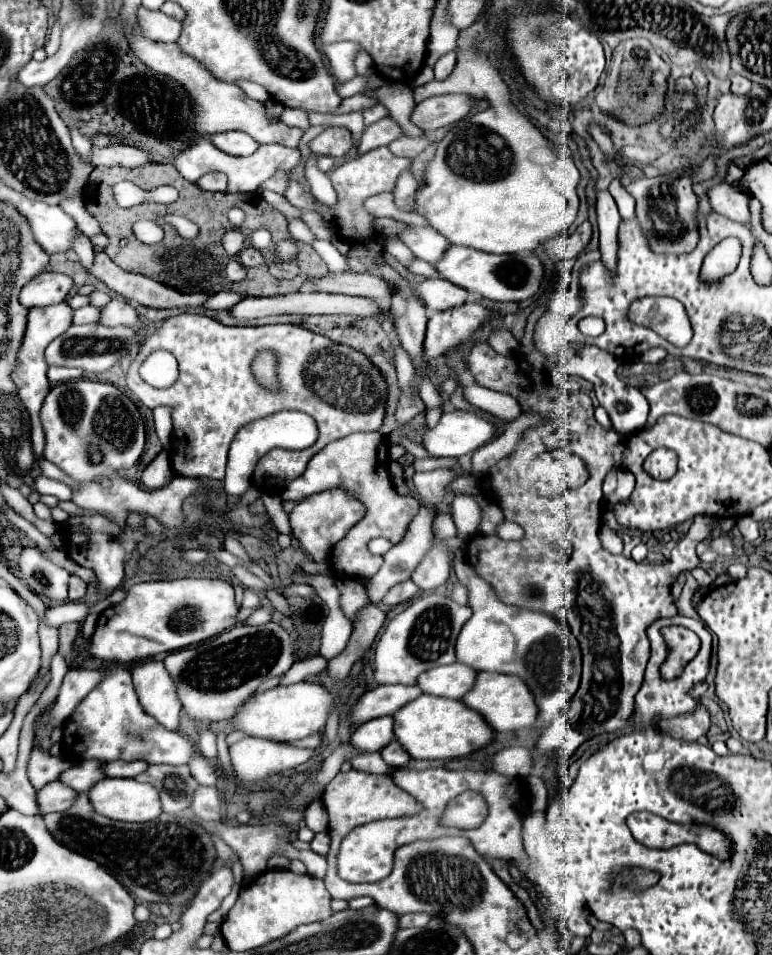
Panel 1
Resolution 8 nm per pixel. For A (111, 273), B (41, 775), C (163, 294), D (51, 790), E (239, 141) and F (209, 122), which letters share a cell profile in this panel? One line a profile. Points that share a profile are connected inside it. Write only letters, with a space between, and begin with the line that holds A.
A C
B
D
E
F

